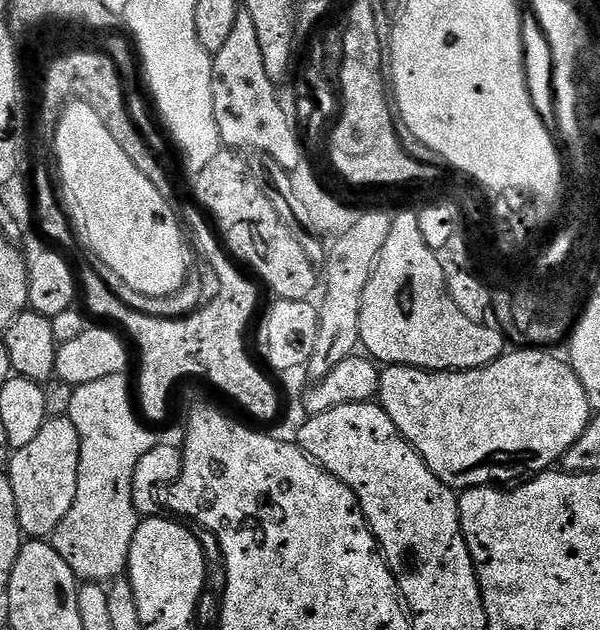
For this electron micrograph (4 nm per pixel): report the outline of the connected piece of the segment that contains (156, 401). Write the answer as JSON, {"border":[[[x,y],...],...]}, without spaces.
{"border":[[[207,221],[204,222],[197,224],[196,231],[190,234],[190,238],[191,241],[192,238],[196,241],[196,246],[200,249],[199,257],[213,266],[221,287],[214,300],[201,305],[193,314],[187,314],[185,318],[142,316],[142,312],[134,312],[134,308],[126,308],[126,304],[122,304],[122,300],[118,300],[118,296],[114,296],[114,292],[110,292],[110,288],[106,288],[106,284],[102,284],[102,279],[90,268],[84,268],[78,274],[82,302],[84,298],[88,305],[87,313],[92,313],[96,320],[115,324],[130,342],[132,337],[131,345],[134,350],[136,345],[136,350],[140,353],[138,410],[149,423],[159,420],[160,413],[168,406],[172,385],[183,378],[205,378],[226,397],[233,398],[250,417],[257,418],[260,422],[272,422],[280,414],[280,394],[276,391],[275,384],[252,363],[252,358],[244,347],[244,333],[256,314],[257,283],[229,257],[217,231]]]}

